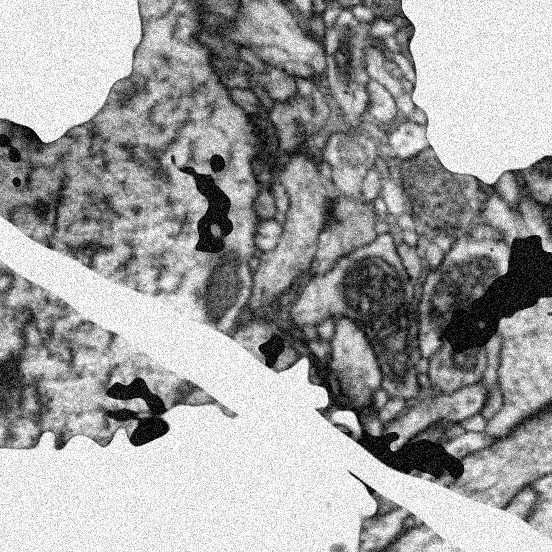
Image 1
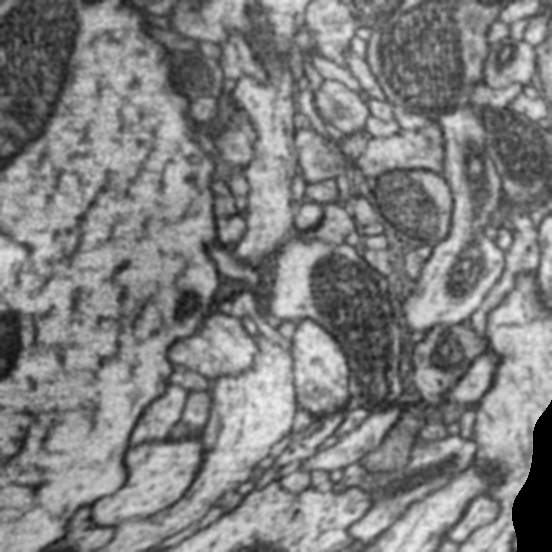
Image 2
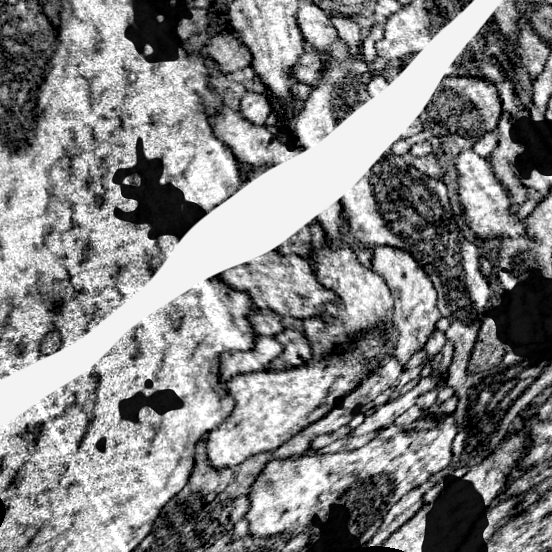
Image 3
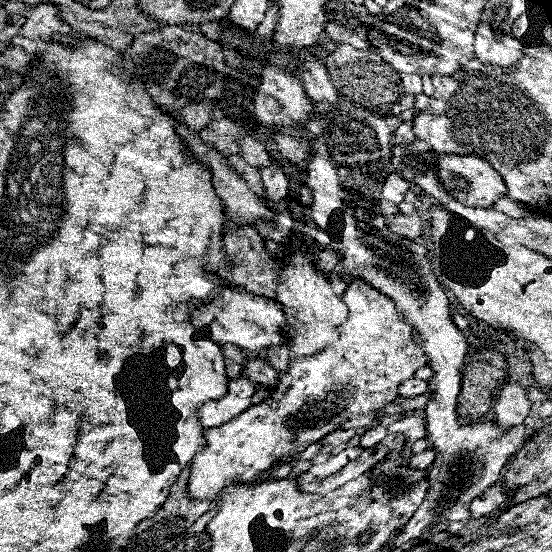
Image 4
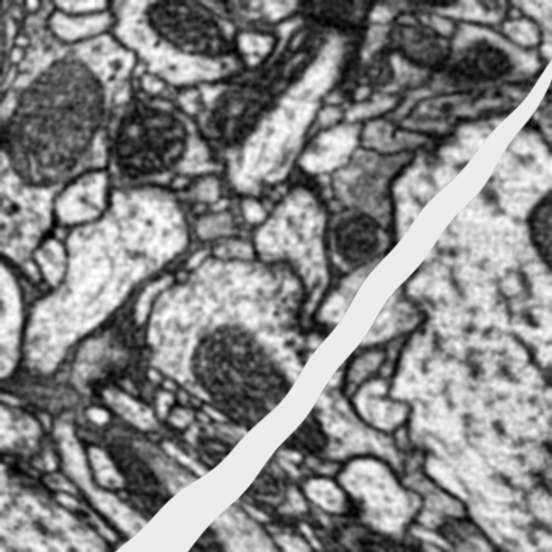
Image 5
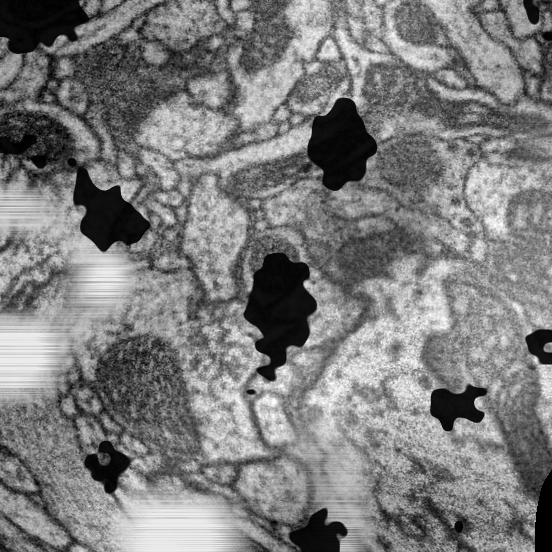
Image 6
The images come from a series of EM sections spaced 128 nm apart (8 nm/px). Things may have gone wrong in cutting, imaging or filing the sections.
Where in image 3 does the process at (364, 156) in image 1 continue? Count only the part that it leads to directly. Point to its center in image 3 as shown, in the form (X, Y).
(317, 27)

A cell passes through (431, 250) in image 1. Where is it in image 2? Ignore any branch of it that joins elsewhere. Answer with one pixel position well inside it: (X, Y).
(413, 264)

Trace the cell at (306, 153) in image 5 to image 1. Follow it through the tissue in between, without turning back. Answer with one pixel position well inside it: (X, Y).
(269, 232)

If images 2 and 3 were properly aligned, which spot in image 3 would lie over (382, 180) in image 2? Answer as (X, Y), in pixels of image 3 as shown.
(398, 55)

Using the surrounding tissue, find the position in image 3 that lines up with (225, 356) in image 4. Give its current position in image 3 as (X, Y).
(248, 312)

